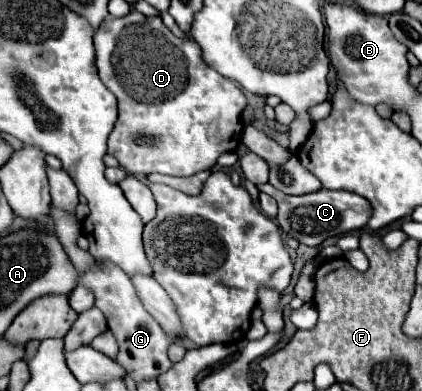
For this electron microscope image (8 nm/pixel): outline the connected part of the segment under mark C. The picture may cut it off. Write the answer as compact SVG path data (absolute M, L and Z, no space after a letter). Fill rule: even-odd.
M269 183L259 187L265 193L271 193L275 197L275 201L279 203L279 227L287 237L297 239L303 245L321 245L327 237L335 237L335 235L343 235L349 231L357 231L363 229L367 225L367 219L371 215L371 205L367 199L349 193L349 191L327 191L327 189L319 189L315 193L307 193L307 195L287 195L275 187L271 187Z

